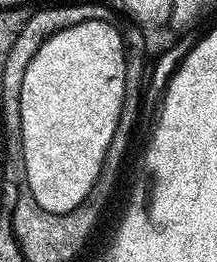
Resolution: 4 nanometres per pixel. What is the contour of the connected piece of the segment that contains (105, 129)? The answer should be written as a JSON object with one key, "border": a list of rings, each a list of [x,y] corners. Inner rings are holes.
{"border":[[[107,18],[91,19],[61,29],[40,46],[25,70],[20,94],[20,134],[27,141],[31,155],[29,186],[44,207],[70,208],[81,199],[87,188],[92,189],[110,138],[117,128],[125,98],[129,56],[127,52],[123,53],[122,34],[109,21]]]}

